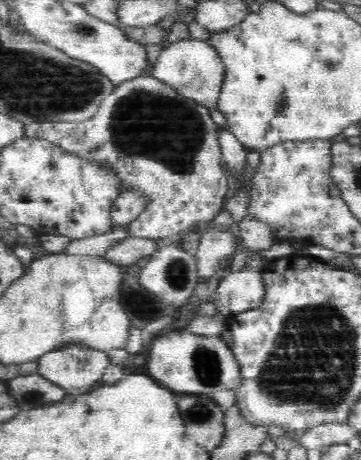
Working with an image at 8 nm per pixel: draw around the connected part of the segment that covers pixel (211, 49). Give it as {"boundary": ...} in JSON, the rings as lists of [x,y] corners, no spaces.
{"boundary":[[[184,40],[163,47],[159,58],[151,66],[152,75],[174,86],[181,94],[206,107],[215,108],[223,93],[228,69],[220,52],[212,43],[203,40]]]}

